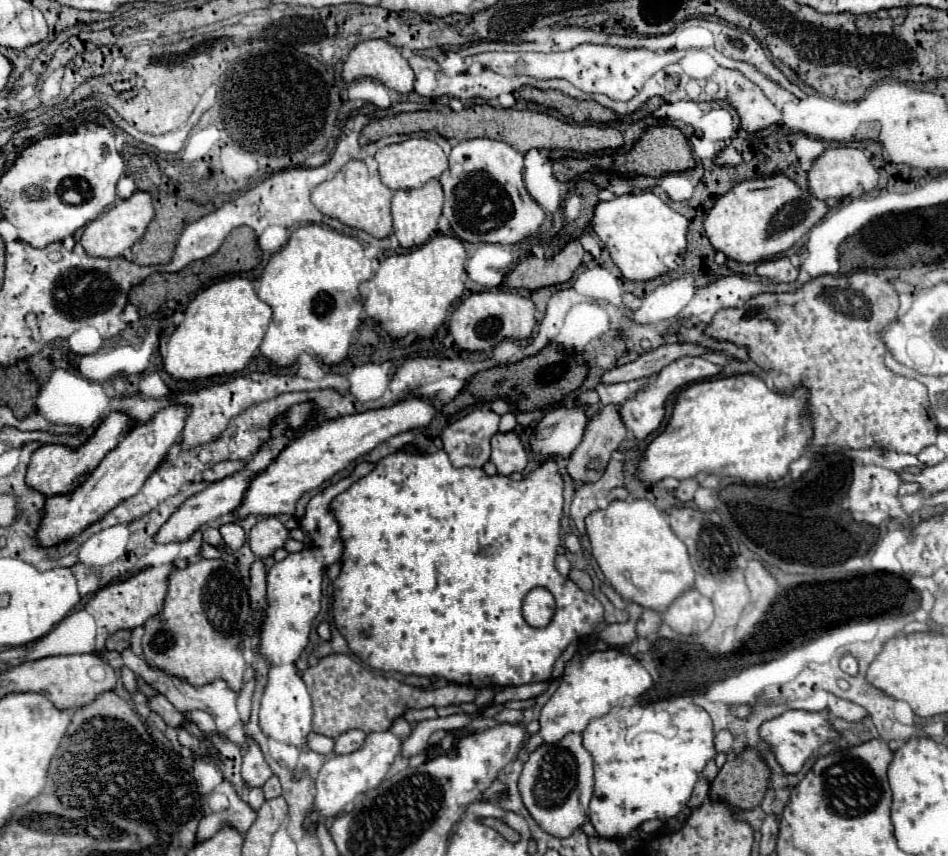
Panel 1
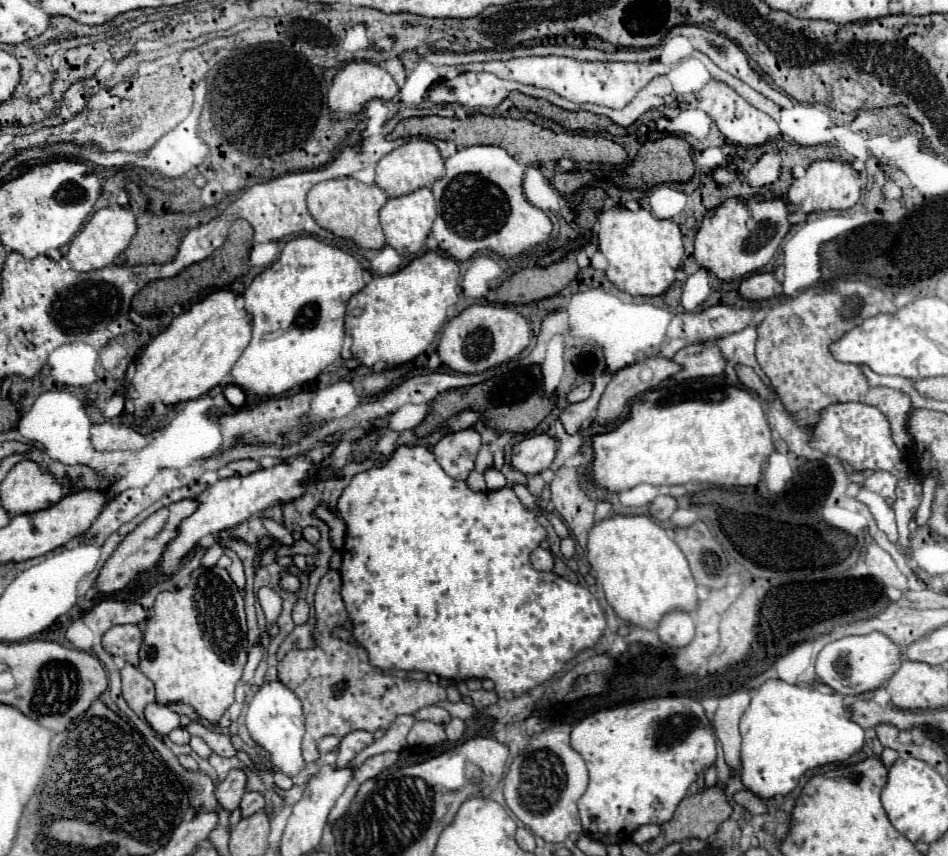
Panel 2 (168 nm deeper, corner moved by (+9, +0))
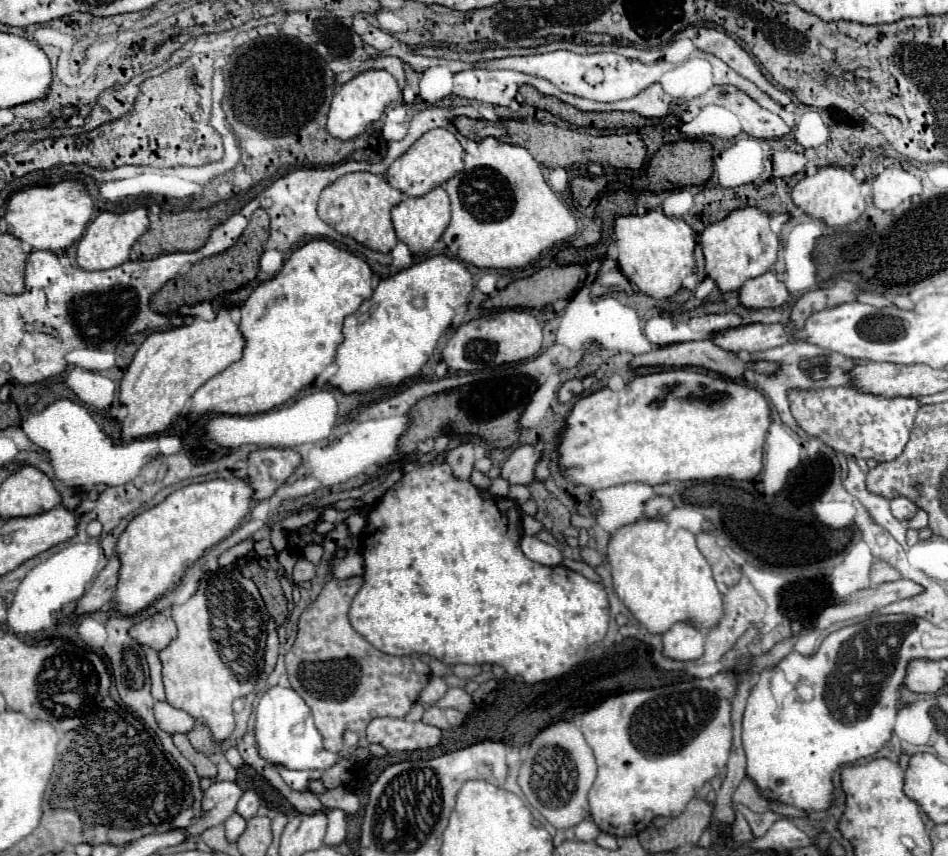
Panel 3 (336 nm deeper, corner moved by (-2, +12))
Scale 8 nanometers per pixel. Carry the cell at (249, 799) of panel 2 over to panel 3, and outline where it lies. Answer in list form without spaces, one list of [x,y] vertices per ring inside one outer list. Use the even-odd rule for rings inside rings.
[[[246,791],[242,795],[242,799],[238,801],[238,805],[236,805],[236,813],[242,815],[244,819],[250,819],[250,817],[256,815],[256,811],[258,811],[260,805],[262,805],[260,795],[256,791]]]

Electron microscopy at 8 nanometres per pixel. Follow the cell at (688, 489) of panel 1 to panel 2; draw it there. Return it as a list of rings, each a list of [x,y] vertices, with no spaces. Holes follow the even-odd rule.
[[[669,493],[659,495],[659,497],[651,503],[651,515],[653,515],[657,521],[669,519],[675,509],[677,509],[677,499],[671,497]]]

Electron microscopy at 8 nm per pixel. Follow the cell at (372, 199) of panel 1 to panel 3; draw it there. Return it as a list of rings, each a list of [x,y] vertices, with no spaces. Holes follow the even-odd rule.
[[[350,173],[336,179],[332,185],[328,185],[328,189],[324,189],[318,201],[318,215],[338,233],[352,237],[360,245],[378,253],[390,253],[398,243],[390,221],[390,211],[400,201],[402,201],[402,193],[390,187],[382,175]]]

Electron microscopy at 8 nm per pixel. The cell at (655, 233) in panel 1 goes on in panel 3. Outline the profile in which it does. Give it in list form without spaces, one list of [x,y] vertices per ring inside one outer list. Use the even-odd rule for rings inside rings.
[[[662,209],[648,211],[646,215],[618,217],[614,227],[618,261],[624,275],[650,297],[672,297],[682,287],[682,279],[694,273],[694,231],[682,221],[664,215]]]

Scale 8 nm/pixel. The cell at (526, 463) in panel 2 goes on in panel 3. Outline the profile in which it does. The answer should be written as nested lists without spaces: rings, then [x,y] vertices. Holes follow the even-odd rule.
[[[524,445],[514,449],[514,453],[506,459],[502,465],[500,477],[506,479],[510,485],[528,485],[534,481],[534,469],[536,469],[536,455],[532,445]]]

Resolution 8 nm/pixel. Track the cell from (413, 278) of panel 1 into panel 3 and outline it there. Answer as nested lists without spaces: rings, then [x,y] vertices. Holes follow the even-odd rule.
[[[446,255],[428,257],[394,277],[382,279],[372,295],[366,299],[360,309],[344,319],[342,335],[344,341],[336,349],[334,363],[338,365],[338,373],[328,381],[330,387],[340,389],[342,393],[372,393],[382,387],[396,387],[410,377],[416,377],[422,365],[428,361],[432,351],[436,349],[438,339],[450,327],[456,309],[468,303],[472,291],[472,275],[468,273],[466,265],[458,259],[450,259]]]

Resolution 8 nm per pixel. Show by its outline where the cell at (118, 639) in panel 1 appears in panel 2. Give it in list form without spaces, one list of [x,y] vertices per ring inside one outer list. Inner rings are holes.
[[[115,625],[103,635],[103,649],[137,667],[141,637],[143,633],[137,625]]]

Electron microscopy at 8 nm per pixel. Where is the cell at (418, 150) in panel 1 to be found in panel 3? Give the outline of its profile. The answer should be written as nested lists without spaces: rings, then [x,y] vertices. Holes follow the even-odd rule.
[[[432,129],[424,133],[402,157],[398,157],[392,163],[392,167],[386,173],[386,181],[408,197],[422,197],[434,187],[444,185],[448,179],[452,179],[456,173],[464,169],[462,155],[464,149],[454,137],[454,133],[450,133],[448,129]]]

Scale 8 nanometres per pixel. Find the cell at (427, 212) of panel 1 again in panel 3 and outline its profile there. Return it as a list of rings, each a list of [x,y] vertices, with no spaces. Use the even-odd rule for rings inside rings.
[[[442,187],[432,189],[422,197],[406,197],[400,205],[392,209],[392,223],[398,241],[408,245],[414,255],[424,255],[432,249],[432,245],[442,237],[450,223],[450,199]]]

